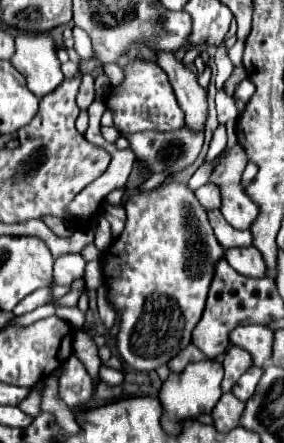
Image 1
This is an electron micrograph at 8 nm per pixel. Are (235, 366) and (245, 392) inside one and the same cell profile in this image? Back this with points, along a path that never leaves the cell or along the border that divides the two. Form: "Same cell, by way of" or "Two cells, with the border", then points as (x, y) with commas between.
Two cells, with the border (232, 392), (239, 378), (253, 365)

